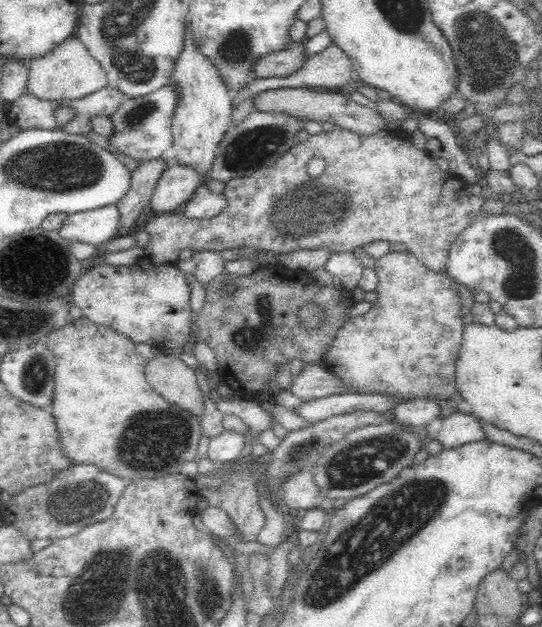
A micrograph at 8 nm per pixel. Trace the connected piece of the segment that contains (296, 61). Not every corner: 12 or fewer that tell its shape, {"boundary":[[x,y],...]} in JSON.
{"boundary":[[305,39],[261,56],[257,79],[293,74],[308,59]]}

